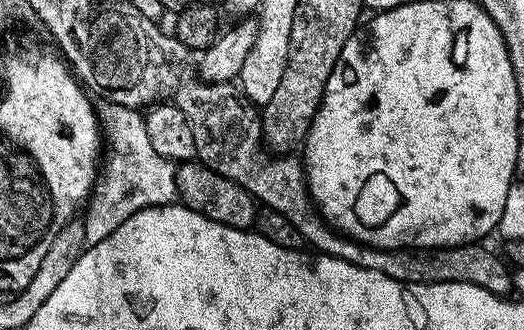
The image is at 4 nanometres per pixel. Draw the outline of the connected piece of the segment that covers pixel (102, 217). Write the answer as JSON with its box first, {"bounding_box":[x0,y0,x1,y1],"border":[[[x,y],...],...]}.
{"bounding_box":[83,102,178,249],"border":[[[102,102],[97,112],[110,153],[86,202],[85,214],[83,211],[84,249],[106,240],[123,221],[143,208],[170,206],[178,200],[174,177],[176,162],[156,153],[147,135],[144,114],[138,108],[107,102]]]}

